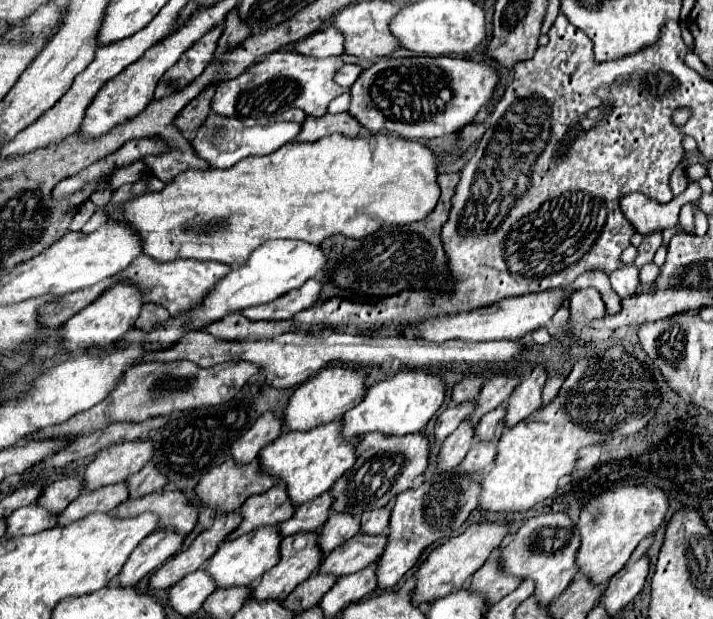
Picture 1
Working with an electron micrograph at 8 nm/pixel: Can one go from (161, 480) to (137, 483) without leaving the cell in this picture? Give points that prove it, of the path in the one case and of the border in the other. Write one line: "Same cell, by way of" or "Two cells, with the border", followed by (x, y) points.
Same cell, by way of (147, 470)

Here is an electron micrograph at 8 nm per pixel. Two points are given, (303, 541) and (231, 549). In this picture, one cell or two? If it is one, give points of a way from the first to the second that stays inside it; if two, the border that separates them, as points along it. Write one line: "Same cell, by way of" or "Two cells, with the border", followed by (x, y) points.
Two cells, with the border (251, 587), (259, 583), (261, 577), (280, 561), (280, 546), (283, 537)

